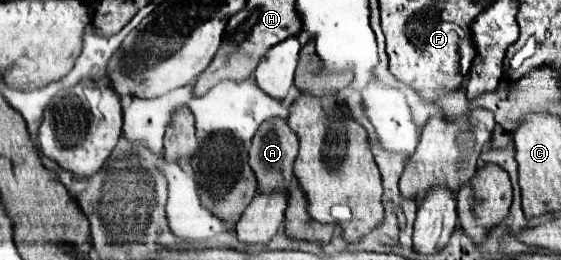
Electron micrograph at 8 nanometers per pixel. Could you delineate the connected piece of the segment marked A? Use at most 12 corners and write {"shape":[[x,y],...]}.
{"shape":[[266,120],[250,146],[262,192],[288,188],[298,136]]}

